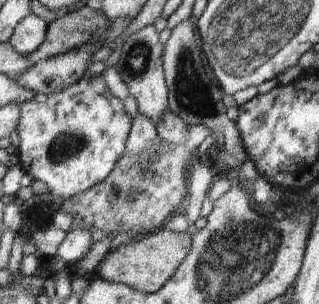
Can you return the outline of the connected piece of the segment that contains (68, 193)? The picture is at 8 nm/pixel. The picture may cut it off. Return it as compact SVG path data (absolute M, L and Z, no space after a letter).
M101 74L87 75L61 92L53 95L36 94L31 101L20 102L20 118L16 129L21 139L17 149L19 164L34 180L47 184L49 193L55 199L70 200L103 182L111 174L126 152L126 141L131 128L132 121L124 110L123 101L111 94Z

